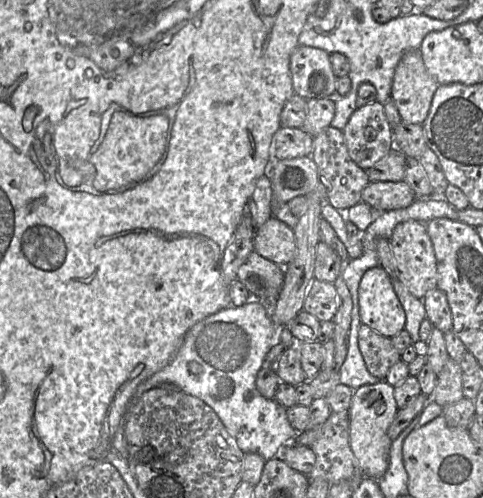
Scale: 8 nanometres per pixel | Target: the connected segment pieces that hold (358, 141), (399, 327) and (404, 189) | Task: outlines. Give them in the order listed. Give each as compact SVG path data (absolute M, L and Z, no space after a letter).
M376 101L357 108L342 134L349 157L363 170L376 164L394 146L384 107Z
M381 266L363 274L358 288L358 305L361 323L377 333L392 338L405 329L404 309Z
M373 181L361 193L363 202L376 211L390 211L407 208L417 198L411 187L404 181Z

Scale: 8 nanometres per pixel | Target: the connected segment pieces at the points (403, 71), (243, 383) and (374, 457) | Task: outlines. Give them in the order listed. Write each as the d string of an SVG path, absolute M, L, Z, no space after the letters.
M419 49L406 52L395 69L390 92L401 121L422 125L438 86L428 73Z
M251 298L242 306L227 306L190 327L169 364L139 384L132 399L138 399L152 388L172 384L208 404L242 452L257 453L266 461L273 459L287 444L293 444L298 434L287 419L287 408L275 399L263 397L256 388L256 376L277 332L278 328L270 316L270 308L262 302Z
M380 380L375 384L363 385L354 390L348 410L349 443L365 477L378 480L388 468L389 453L393 441L387 432L397 411L394 386L391 386L385 380Z

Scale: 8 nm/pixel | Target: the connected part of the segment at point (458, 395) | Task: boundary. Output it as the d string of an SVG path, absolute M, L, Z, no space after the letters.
M449 358L440 373L437 374L437 383L431 400L444 407L464 398L462 376L463 371L459 363Z

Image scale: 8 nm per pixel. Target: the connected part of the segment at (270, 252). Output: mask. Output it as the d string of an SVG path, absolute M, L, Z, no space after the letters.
M273 216L255 230L253 245L259 255L281 267L287 266L296 253L293 229Z

